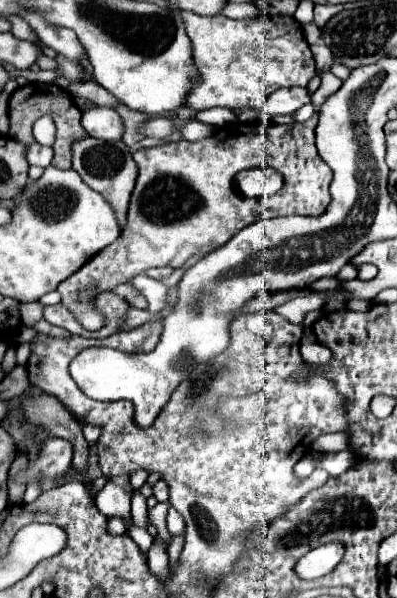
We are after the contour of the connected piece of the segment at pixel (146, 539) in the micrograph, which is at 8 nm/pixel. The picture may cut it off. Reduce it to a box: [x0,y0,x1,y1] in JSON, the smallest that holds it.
[128,523,154,557]

